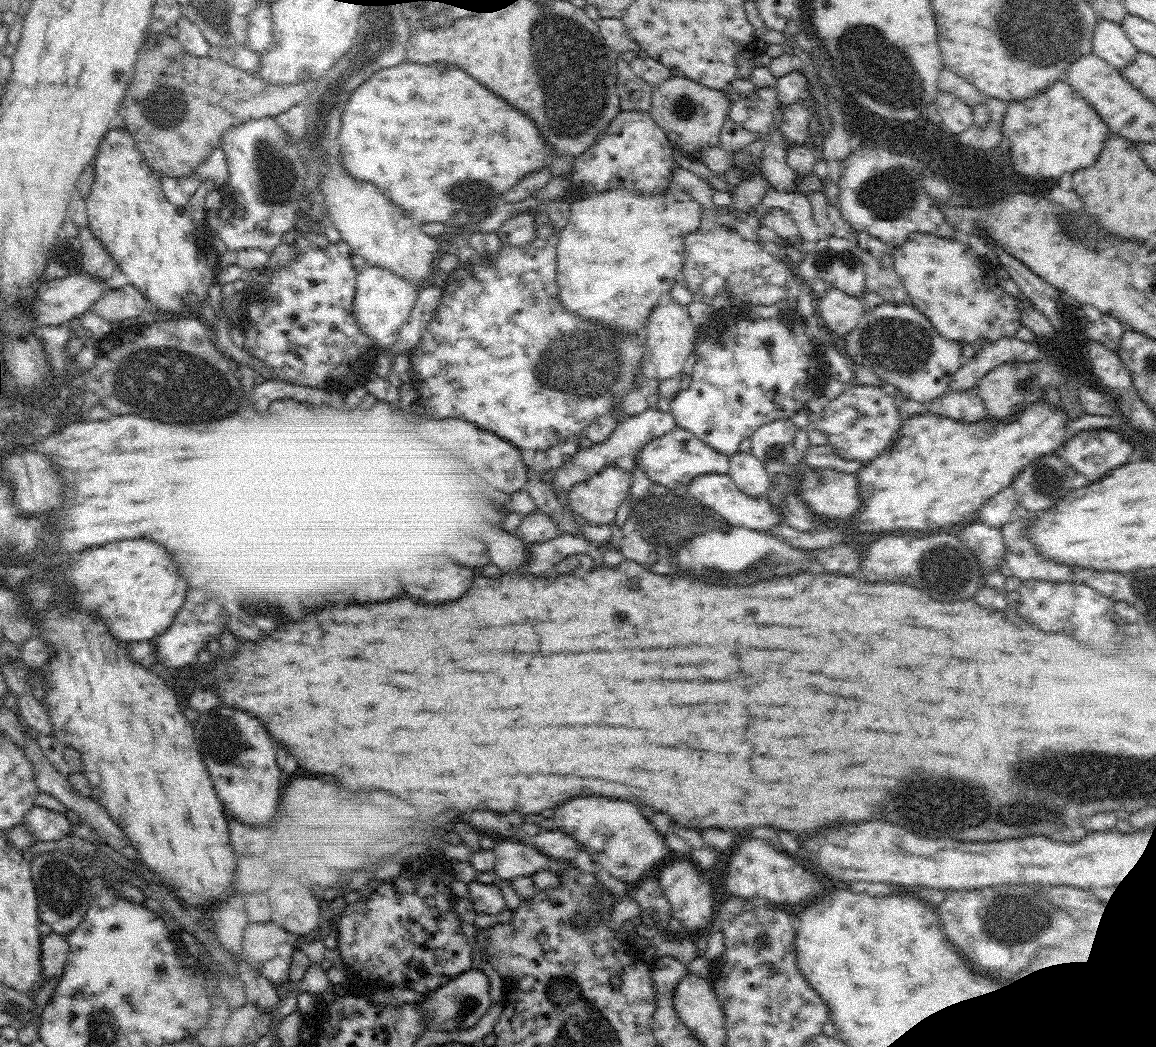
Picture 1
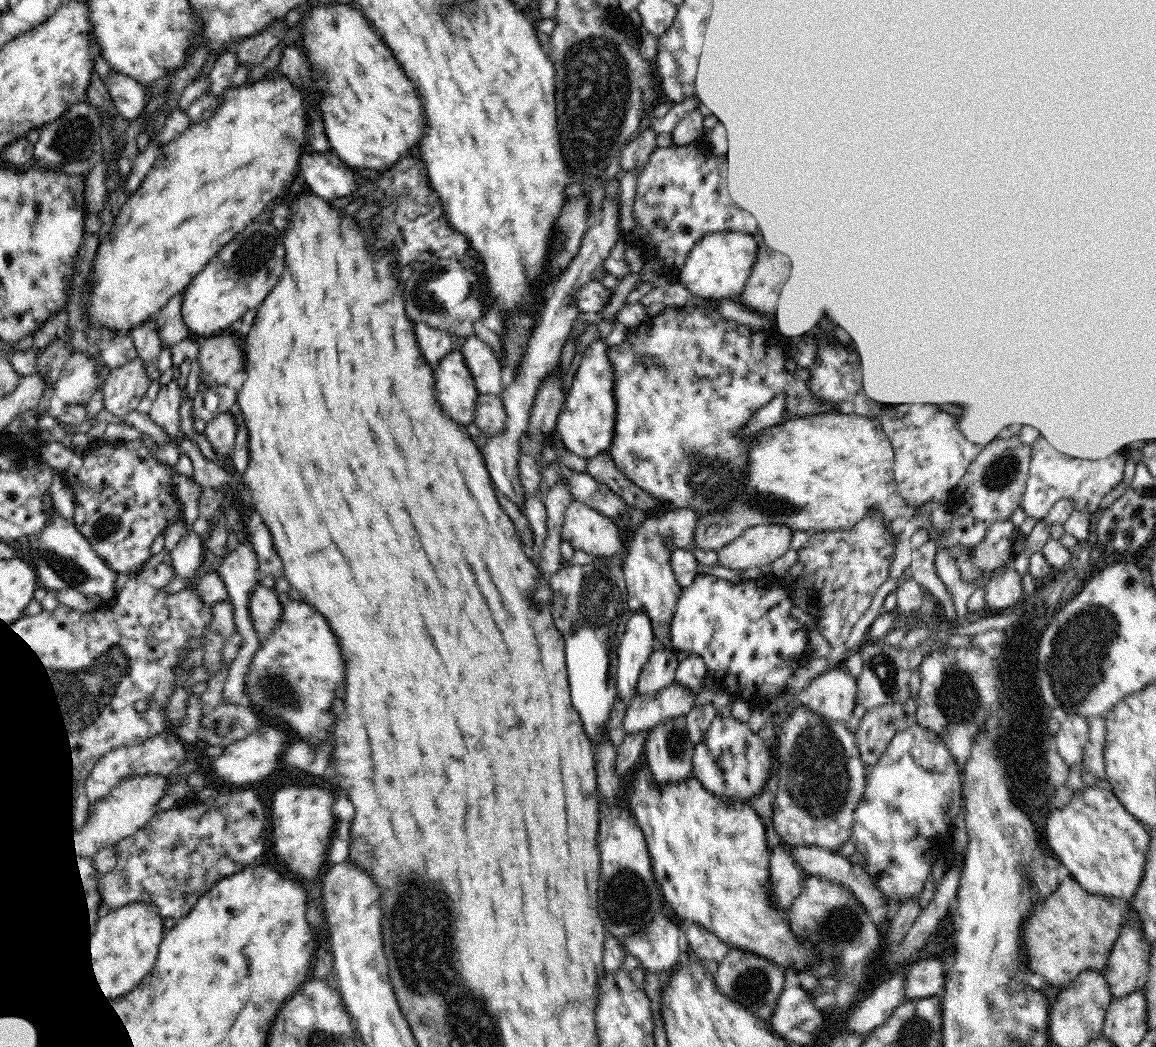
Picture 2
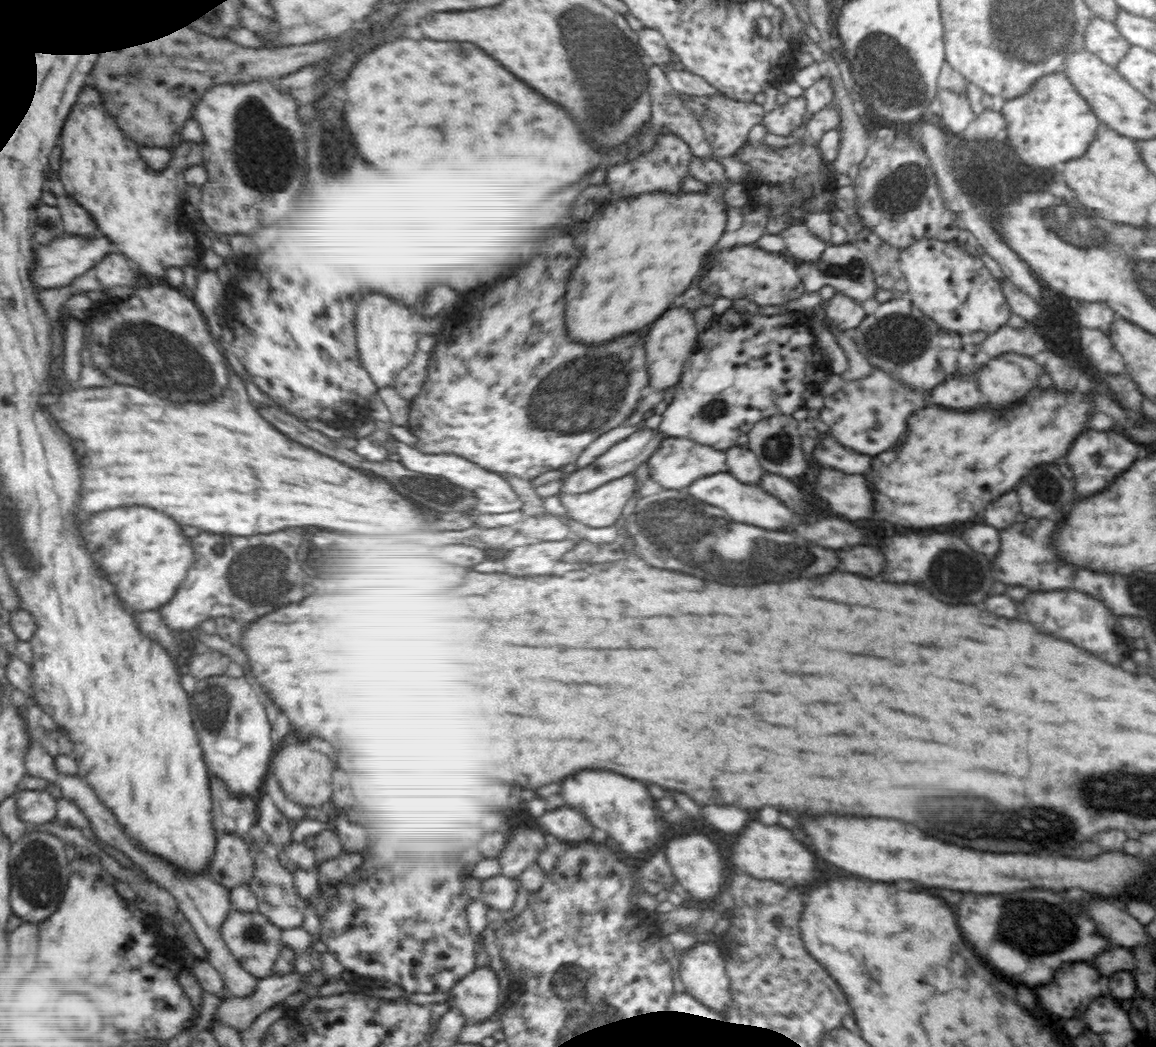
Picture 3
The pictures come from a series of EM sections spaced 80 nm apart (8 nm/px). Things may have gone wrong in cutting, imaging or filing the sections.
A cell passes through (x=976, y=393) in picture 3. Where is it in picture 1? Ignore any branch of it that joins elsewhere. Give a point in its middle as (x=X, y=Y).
(x=963, y=406)

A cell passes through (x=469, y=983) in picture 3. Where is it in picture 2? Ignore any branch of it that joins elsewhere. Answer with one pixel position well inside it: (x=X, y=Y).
(x=64, y=562)

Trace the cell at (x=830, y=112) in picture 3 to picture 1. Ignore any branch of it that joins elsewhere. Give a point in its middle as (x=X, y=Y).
(x=796, y=119)

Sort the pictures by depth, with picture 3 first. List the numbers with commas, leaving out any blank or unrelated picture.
3, 1, 2

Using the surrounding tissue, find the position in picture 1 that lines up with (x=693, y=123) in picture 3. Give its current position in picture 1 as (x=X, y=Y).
(x=658, y=107)

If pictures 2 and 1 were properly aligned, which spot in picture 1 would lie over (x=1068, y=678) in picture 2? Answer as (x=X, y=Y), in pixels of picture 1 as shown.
(x=899, y=93)

